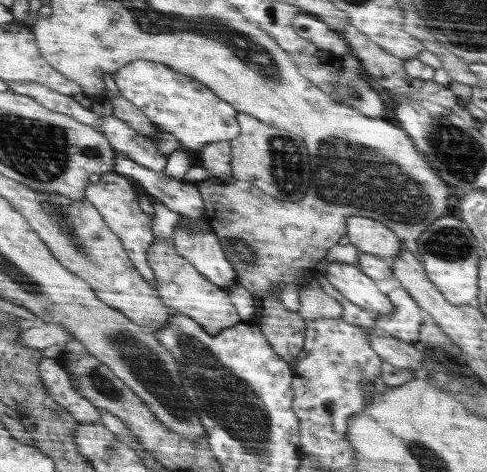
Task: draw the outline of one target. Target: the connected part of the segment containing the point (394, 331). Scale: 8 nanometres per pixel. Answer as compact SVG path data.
M403 287L392 290L387 295L394 305L394 311L375 316L376 327L395 339L418 345L420 329L425 323L425 312Z

